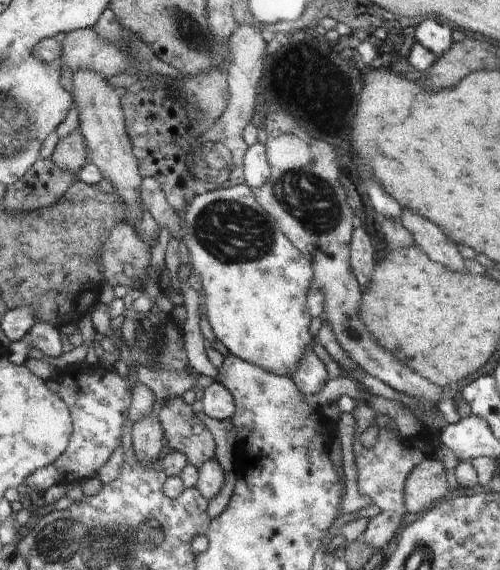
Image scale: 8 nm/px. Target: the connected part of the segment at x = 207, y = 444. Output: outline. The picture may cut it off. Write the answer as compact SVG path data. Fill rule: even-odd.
M171 397L155 407L166 444L185 455L189 464L199 469L215 455L216 443L205 424L195 416L182 397Z

